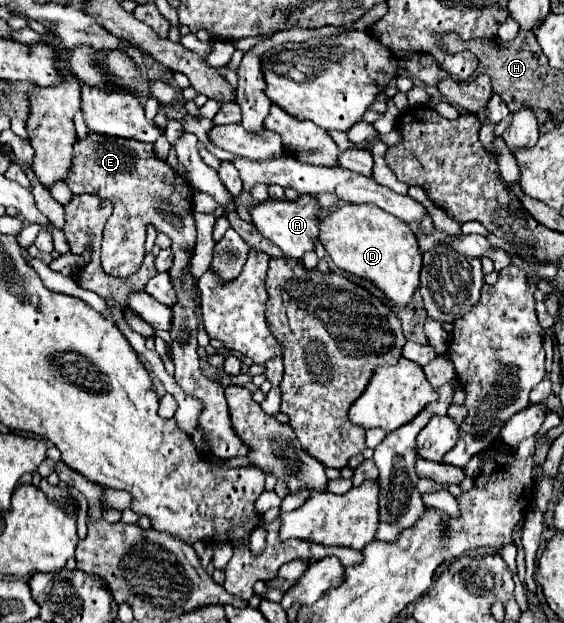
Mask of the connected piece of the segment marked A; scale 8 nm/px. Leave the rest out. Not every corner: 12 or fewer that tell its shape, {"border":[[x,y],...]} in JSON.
{"border":[[316,196],[260,202],[254,226],[288,258],[320,238]]}

